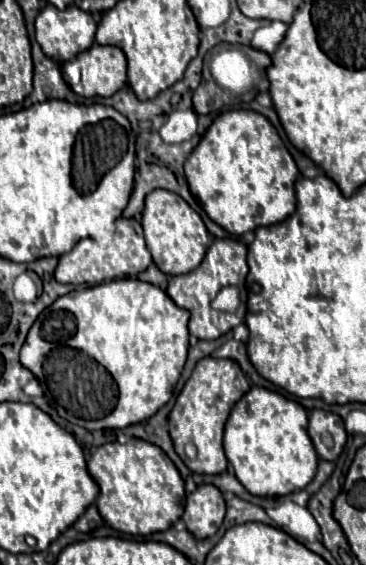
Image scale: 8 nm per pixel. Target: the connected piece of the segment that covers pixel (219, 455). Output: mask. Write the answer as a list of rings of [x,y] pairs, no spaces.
[[[212,356],[198,360],[190,380],[178,394],[176,404],[168,416],[168,430],[174,450],[192,472],[220,474],[228,468],[228,460],[222,450],[222,432],[232,406],[248,388],[250,384],[236,360]]]

